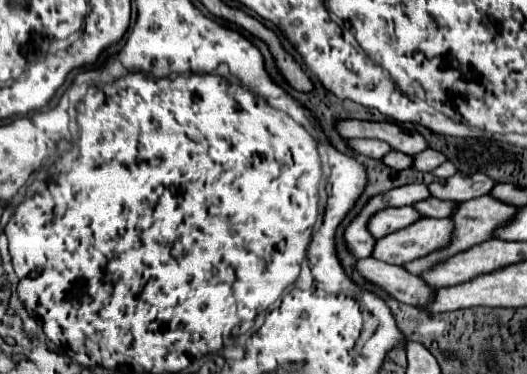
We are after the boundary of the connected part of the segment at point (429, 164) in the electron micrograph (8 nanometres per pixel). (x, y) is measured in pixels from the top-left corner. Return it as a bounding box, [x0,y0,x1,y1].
[413,149,447,171]

